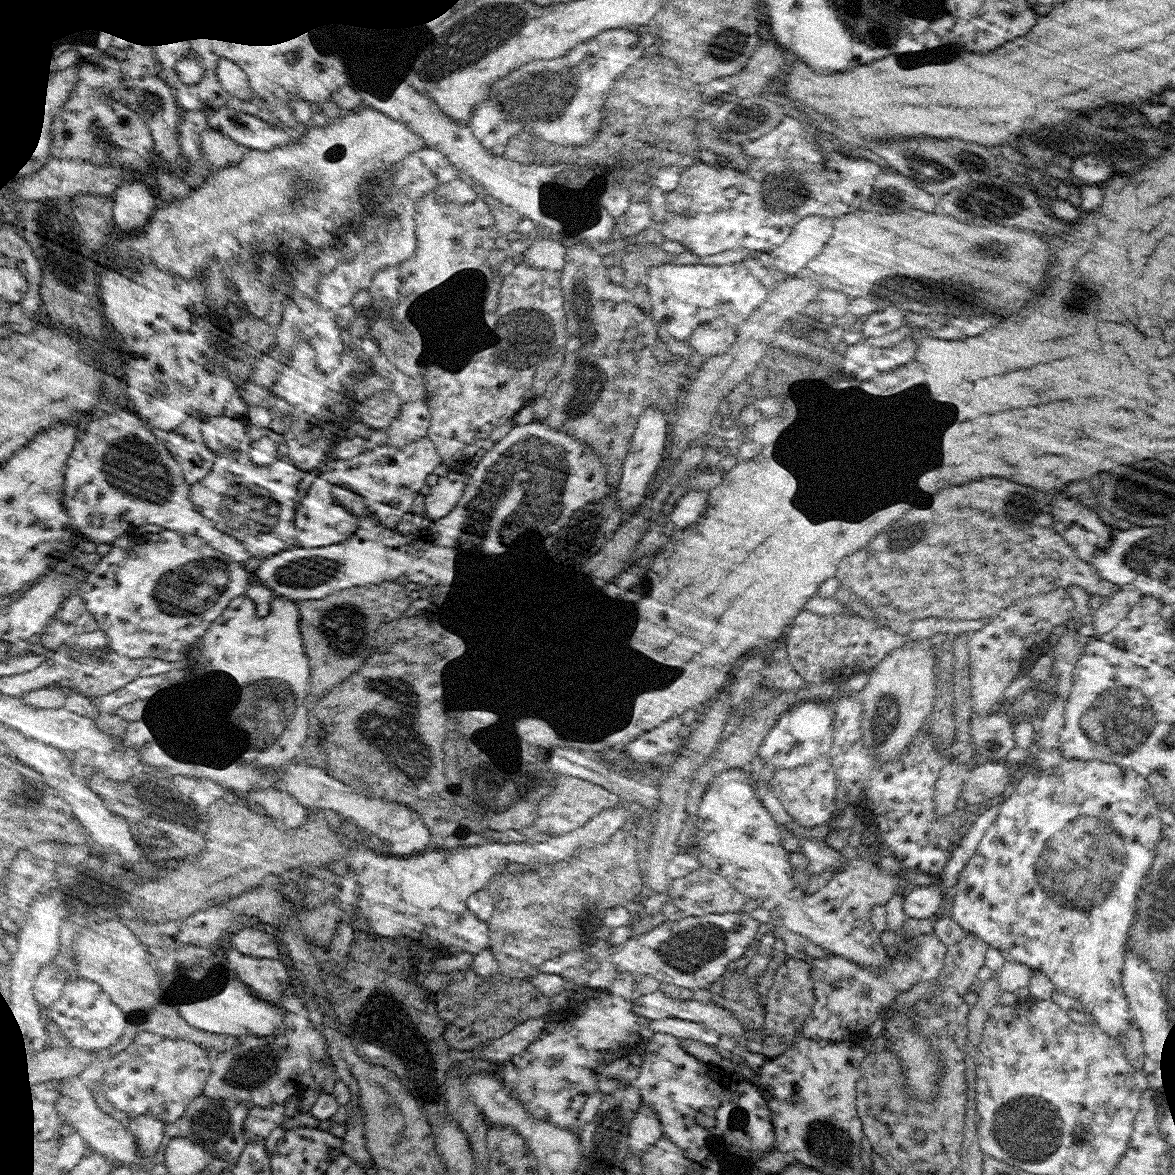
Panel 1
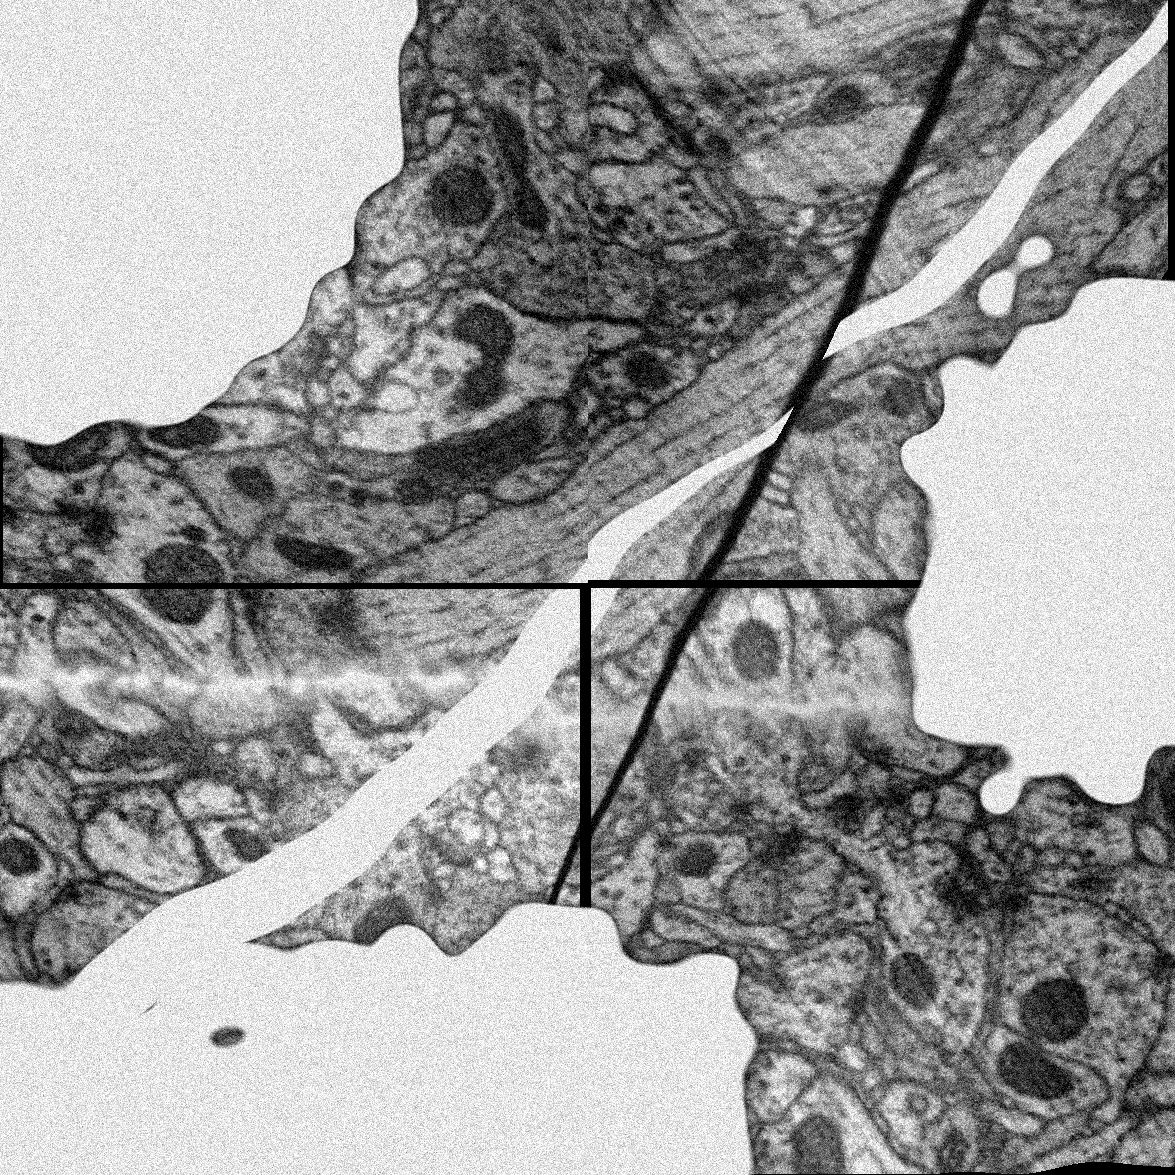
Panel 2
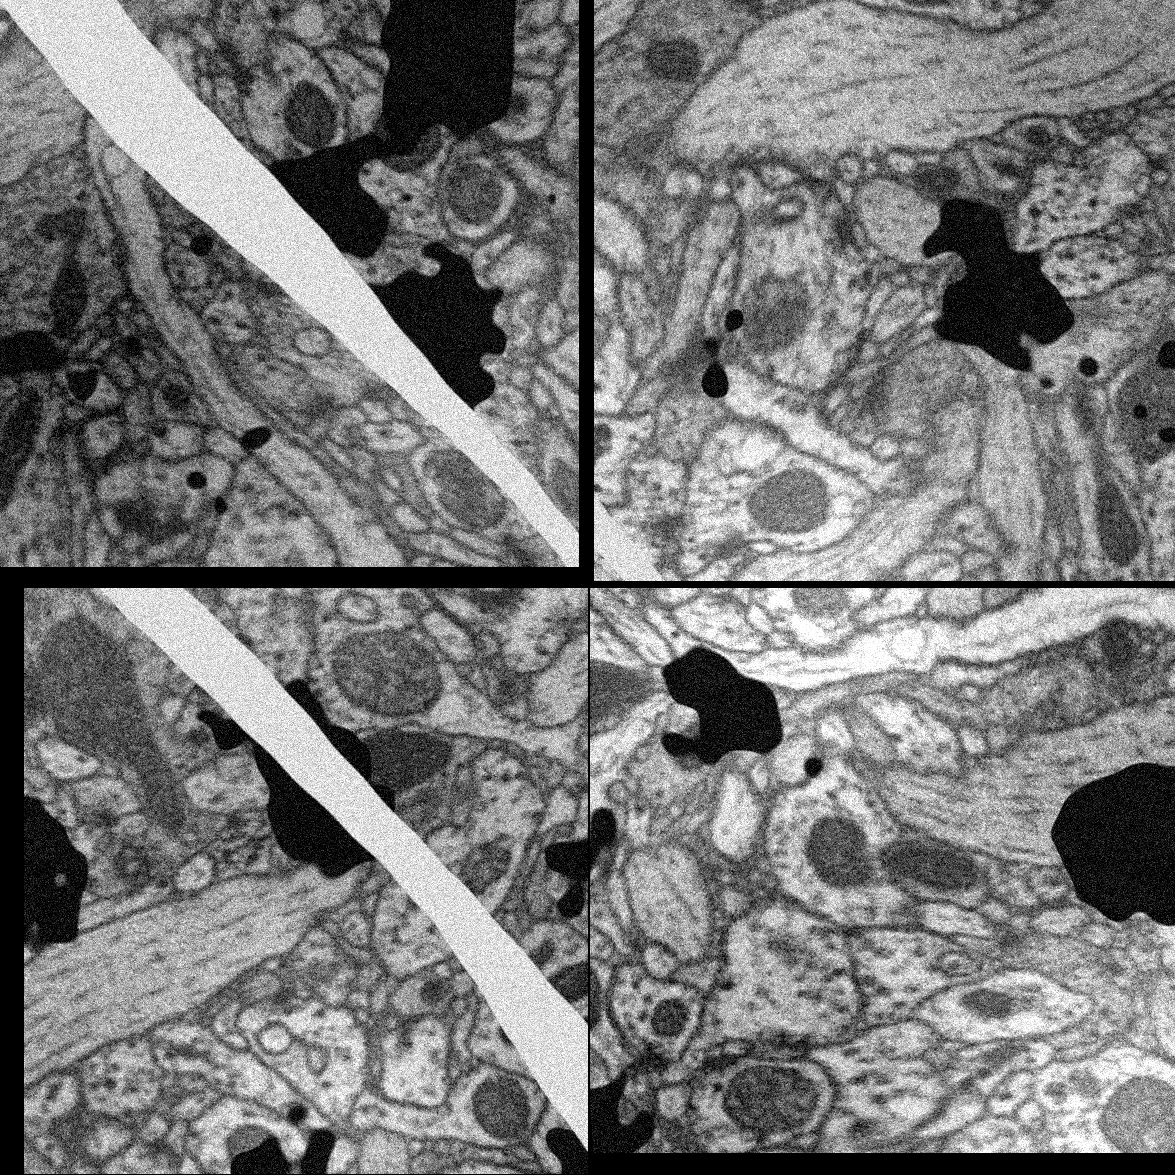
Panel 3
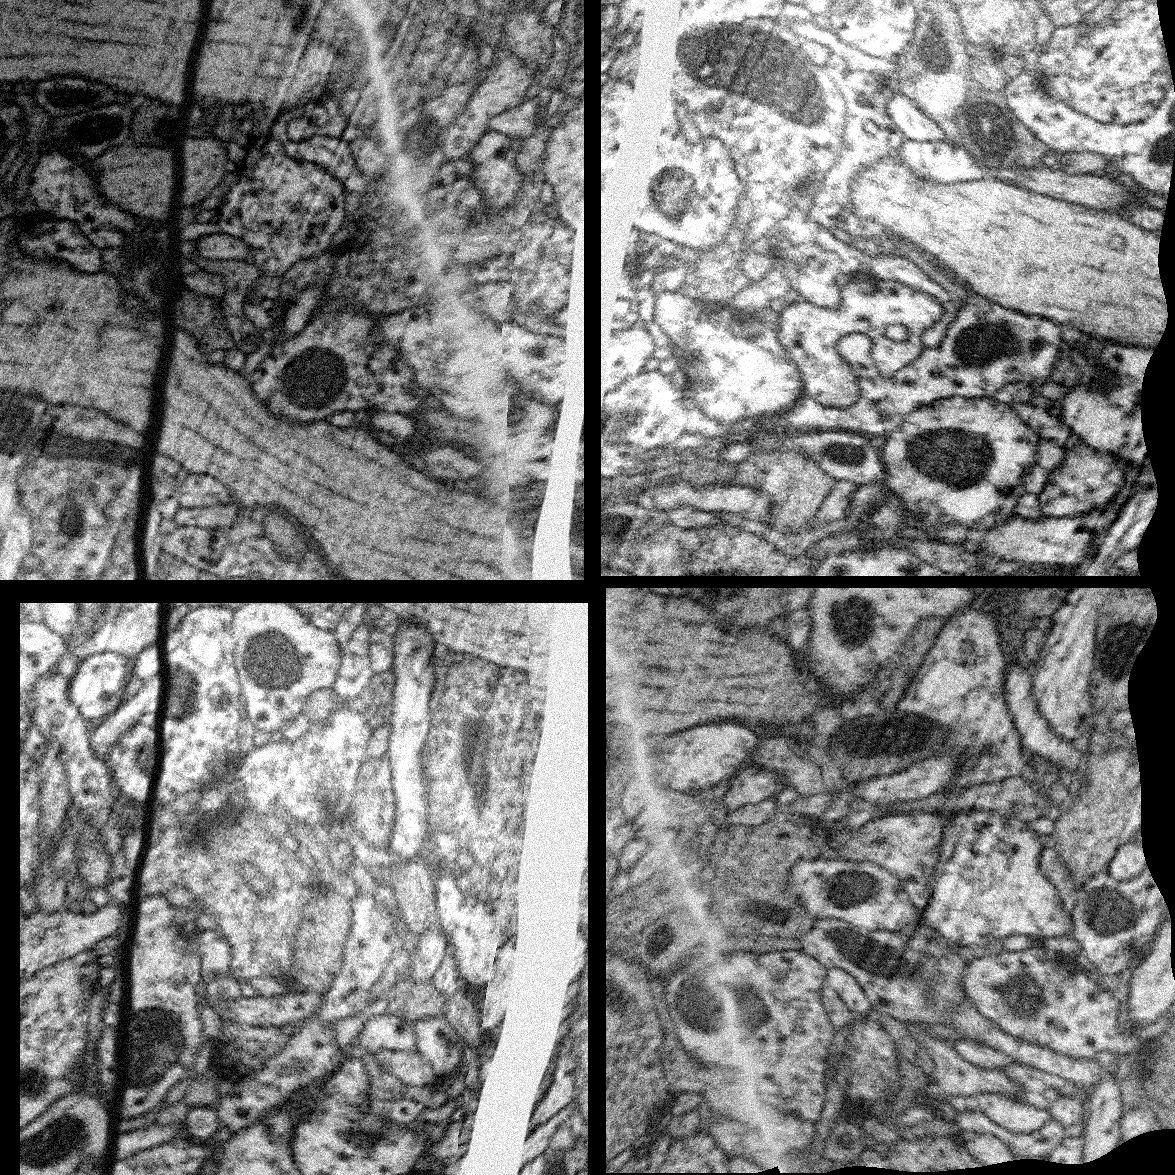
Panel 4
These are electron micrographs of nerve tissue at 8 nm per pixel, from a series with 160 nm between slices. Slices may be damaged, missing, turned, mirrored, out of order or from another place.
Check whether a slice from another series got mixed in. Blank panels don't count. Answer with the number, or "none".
none

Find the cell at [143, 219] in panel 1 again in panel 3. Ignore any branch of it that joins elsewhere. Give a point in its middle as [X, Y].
[196, 876]

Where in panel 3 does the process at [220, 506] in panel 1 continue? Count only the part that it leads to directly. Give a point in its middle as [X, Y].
[314, 1025]

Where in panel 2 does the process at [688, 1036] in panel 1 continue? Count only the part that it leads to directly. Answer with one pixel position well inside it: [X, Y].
[672, 929]

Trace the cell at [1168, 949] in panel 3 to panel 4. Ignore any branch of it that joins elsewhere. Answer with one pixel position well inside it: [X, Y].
[686, 813]

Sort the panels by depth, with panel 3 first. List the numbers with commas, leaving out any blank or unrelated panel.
3, 4, 2, 1

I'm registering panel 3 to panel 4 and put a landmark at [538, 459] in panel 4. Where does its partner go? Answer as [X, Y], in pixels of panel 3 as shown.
[537, 1141]

